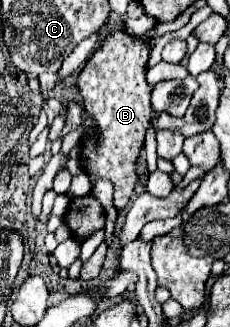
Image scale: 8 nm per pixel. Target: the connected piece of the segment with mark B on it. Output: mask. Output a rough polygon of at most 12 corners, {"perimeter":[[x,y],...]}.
{"perimeter":[[110,31],[76,79],[84,173],[122,211],[156,119],[142,37]]}

